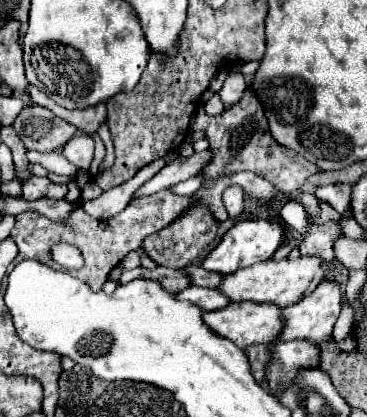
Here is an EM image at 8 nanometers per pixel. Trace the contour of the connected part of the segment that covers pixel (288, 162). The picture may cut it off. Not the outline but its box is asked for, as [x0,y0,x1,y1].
[189,83,317,197]

